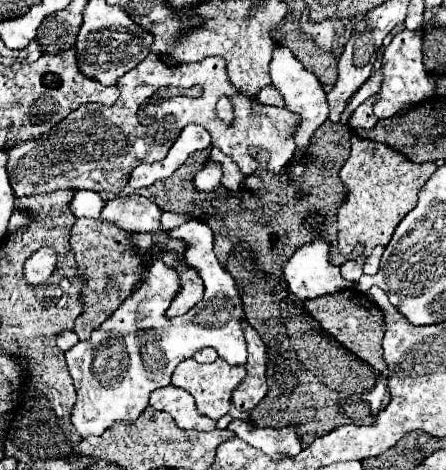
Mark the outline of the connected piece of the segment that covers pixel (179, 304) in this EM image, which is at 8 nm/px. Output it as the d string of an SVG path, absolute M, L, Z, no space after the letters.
M195 269L181 273L181 291L175 295L171 307L167 309L167 317L185 315L191 307L195 307L203 297L203 281Z

